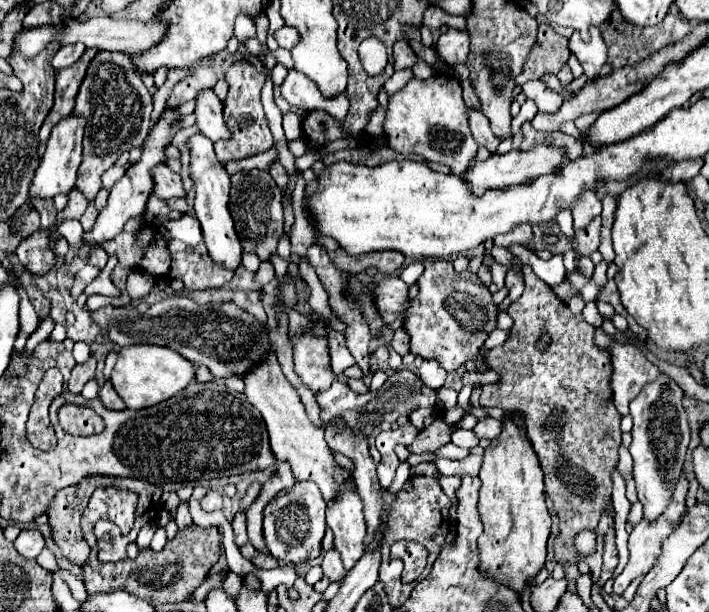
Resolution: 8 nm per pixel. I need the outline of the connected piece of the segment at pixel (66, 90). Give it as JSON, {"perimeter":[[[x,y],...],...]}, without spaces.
{"perimeter":[[[86,48],[84,54],[74,65],[66,67],[66,69],[58,69],[58,73],[56,73],[56,99],[54,99],[52,111],[48,113],[48,119],[44,121],[44,125],[40,129],[40,143],[46,143],[52,127],[72,113],[74,99],[76,99],[78,87],[84,79],[86,67],[98,51],[98,49]]]}

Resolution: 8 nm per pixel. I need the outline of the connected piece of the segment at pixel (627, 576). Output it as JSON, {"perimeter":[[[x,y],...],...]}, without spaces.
{"perimeter":[[[684,475],[680,477],[680,483],[676,485],[676,491],[674,491],[674,497],[672,497],[672,503],[670,507],[664,511],[664,515],[656,521],[656,523],[644,523],[644,519],[632,529],[630,533],[630,539],[628,539],[628,549],[630,549],[630,557],[628,557],[628,563],[624,567],[624,571],[614,579],[614,593],[620,595],[636,577],[642,577],[646,575],[658,561],[658,555],[662,551],[662,543],[668,535],[672,535],[672,531],[680,525],[680,521],[684,519],[684,513],[688,511],[688,505],[686,505],[686,491],[688,491],[688,481],[684,479]]]}

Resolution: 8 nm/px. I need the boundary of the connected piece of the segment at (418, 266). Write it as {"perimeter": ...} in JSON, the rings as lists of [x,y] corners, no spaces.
{"perimeter":[[[412,261],[412,263],[408,263],[404,269],[402,269],[402,273],[400,273],[400,279],[406,283],[406,285],[412,285],[412,283],[416,283],[416,279],[418,279],[418,275],[424,271],[424,265],[420,263],[420,261]]]}

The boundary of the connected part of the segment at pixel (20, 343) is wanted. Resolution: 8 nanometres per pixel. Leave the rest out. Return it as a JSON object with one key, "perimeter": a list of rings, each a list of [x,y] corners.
{"perimeter":[[[17,279],[14,285],[16,285],[18,289],[21,300],[19,307],[20,329],[18,332],[19,336],[16,338],[16,343],[14,343],[14,353],[20,353],[20,351],[25,348],[26,339],[37,330],[39,326],[39,316],[30,303],[20,279]]]}

